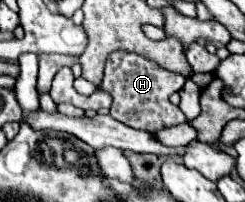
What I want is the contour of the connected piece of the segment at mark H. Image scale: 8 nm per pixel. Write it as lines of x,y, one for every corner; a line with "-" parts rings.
114,51
106,61
106,71
100,89
112,95
110,115
134,129
146,129
154,133
186,121
180,107
170,103
172,93
182,89
182,75
162,69
153,61
136,53

